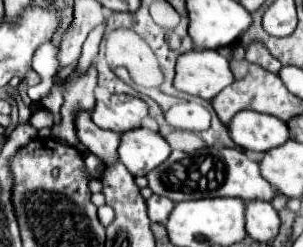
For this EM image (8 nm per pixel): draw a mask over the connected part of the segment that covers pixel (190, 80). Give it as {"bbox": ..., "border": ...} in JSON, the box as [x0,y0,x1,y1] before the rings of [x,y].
{"bbox":[174,49,232,99],"border":[[[194,49],[178,57],[174,87],[188,95],[214,99],[224,87],[232,85],[230,61],[212,49]]]}

